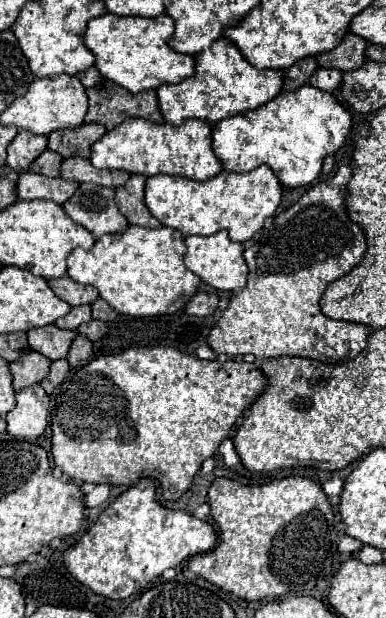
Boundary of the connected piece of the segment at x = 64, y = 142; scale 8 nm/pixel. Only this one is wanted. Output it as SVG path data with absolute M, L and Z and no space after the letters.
M79 125L75 129L57 129L51 131L47 135L47 147L55 153L59 153L61 157L73 157L73 155L81 155L81 157L89 157L91 153L91 145L103 137L107 129L103 125Z

